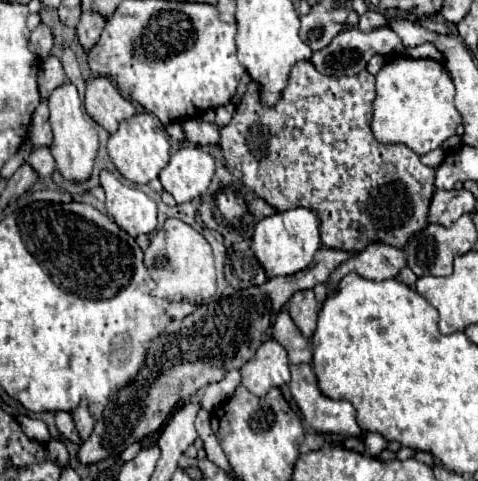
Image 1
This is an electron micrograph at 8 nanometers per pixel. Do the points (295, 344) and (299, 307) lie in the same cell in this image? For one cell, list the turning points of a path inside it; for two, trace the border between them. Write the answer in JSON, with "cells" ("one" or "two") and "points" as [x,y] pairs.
{"cells":"two","points":[[286,308],[289,310],[290,316],[292,317],[294,324],[296,324],[296,326],[300,329],[302,336],[304,336],[306,340],[310,341]]}

